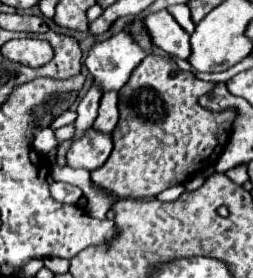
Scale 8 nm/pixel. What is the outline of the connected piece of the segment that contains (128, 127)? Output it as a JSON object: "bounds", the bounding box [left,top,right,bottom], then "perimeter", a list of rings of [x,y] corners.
{"bounds":[91,56,237,198],"perimeter":[[[147,56],[133,72],[127,84],[119,90],[119,122],[113,130],[113,152],[111,158],[99,168],[91,172],[91,180],[107,190],[123,198],[155,198],[159,192],[185,184],[191,178],[191,172],[197,174],[215,164],[223,146],[227,144],[233,128],[233,120],[237,116],[235,108],[227,108],[223,112],[207,110],[199,104],[203,94],[213,92],[215,82],[199,80],[193,72],[181,70],[173,60],[163,56]]]}

